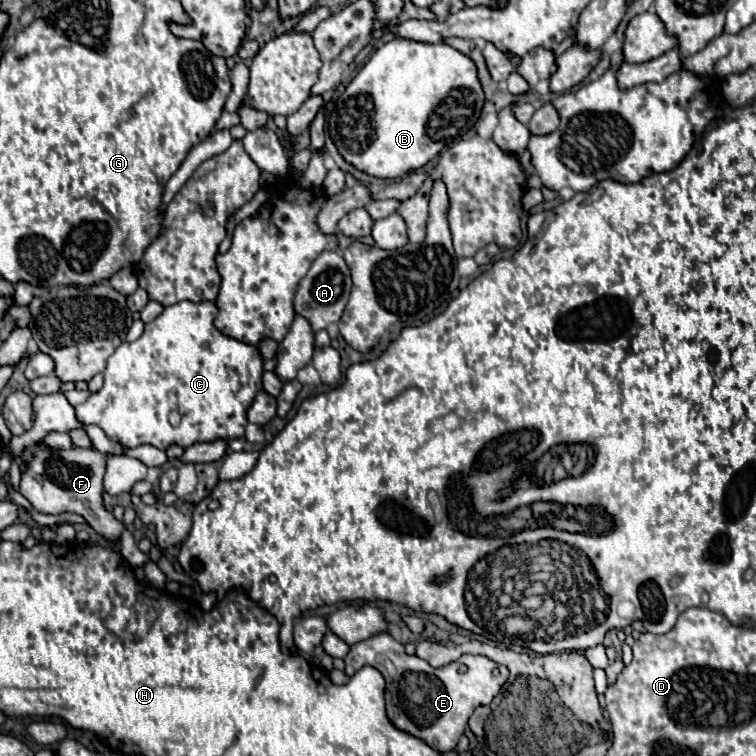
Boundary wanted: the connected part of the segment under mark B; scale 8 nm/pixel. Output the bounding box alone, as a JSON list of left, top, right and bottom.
[328,38,484,178]

